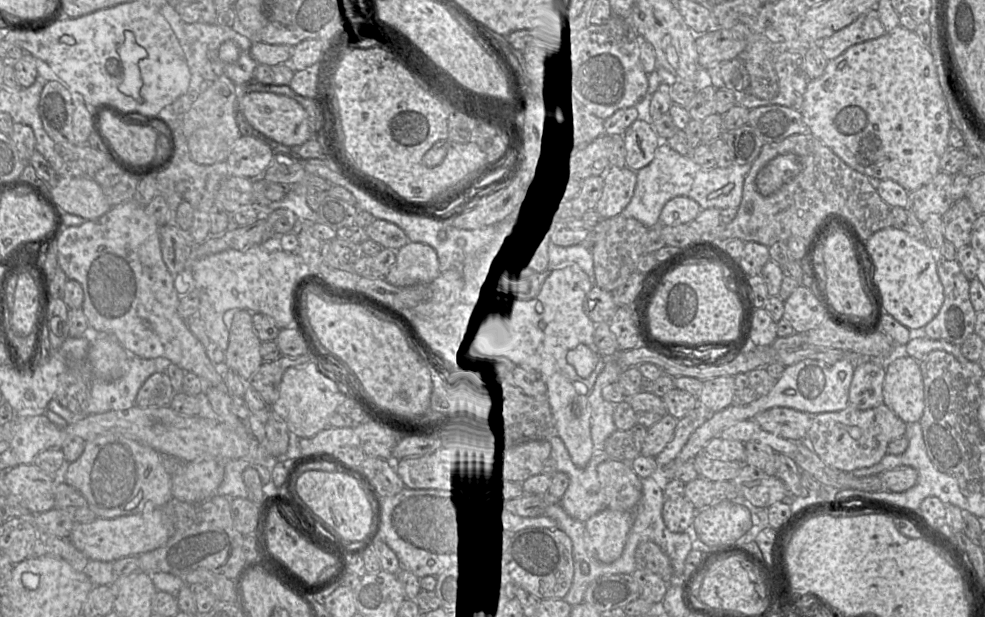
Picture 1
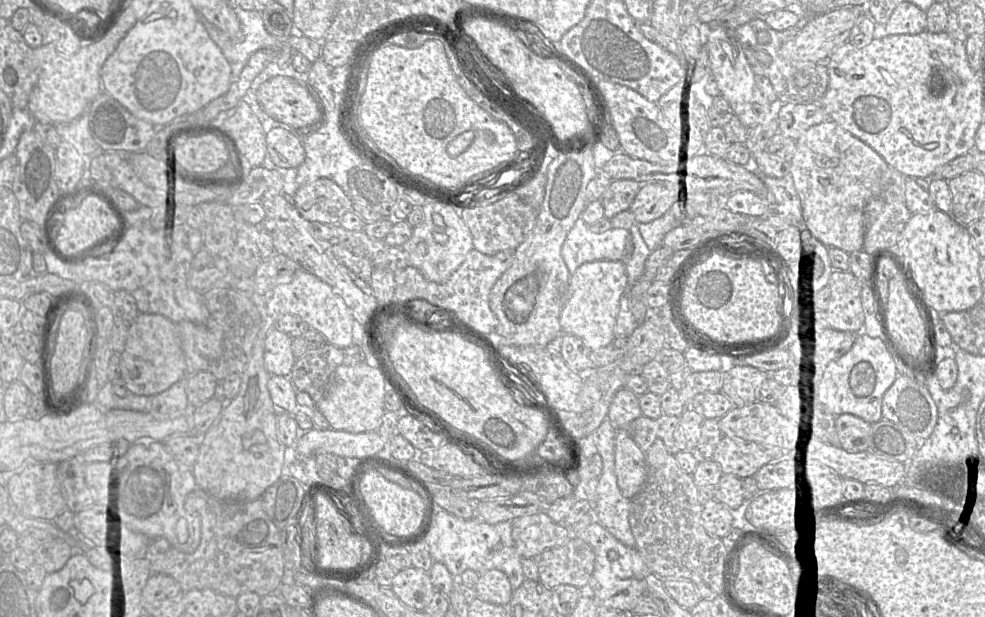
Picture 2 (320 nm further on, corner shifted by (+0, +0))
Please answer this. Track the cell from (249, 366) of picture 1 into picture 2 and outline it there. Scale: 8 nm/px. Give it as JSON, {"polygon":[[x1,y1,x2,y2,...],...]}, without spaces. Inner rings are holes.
{"polygon":[[272,328,264,342,264,365,270,375,289,377,296,358,291,349,292,338]]}

